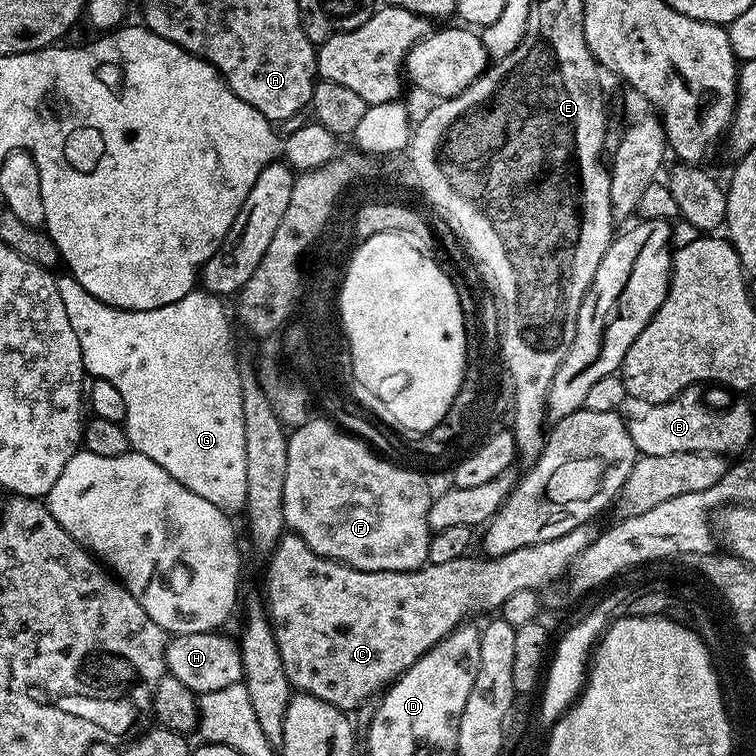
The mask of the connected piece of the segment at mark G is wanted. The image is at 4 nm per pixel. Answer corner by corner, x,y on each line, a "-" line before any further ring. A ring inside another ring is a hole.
71,274
61,275
57,279
58,294
62,294
66,314
70,316
70,326
74,326
74,334
78,334
78,346
82,346
82,362
85,369
90,370
91,375
97,380
105,380
112,383
122,394
122,402
126,402
126,418
123,426
128,435
128,443
131,451
146,454
150,462
158,462
170,478
182,482
186,490
194,490
198,498
206,498
206,502
214,502
222,511
229,514
239,513
246,502
246,434
244,433
244,419
242,418
242,390
240,389
241,365
236,365
236,352
232,349
232,324
230,312
224,309
225,302
219,295
213,295
205,290
193,290
188,292
178,302
170,302
170,306
158,306
154,310
134,310
127,312
121,308
110,306
94,294
82,290
82,286

